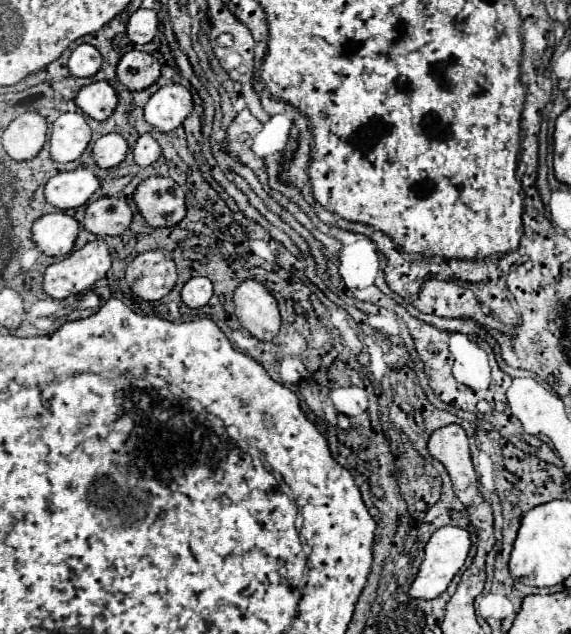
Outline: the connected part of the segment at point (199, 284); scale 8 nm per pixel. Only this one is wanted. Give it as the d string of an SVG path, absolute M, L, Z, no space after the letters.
M193 277L181 289L181 299L191 309L207 305L211 295L213 295L213 285L207 277Z

